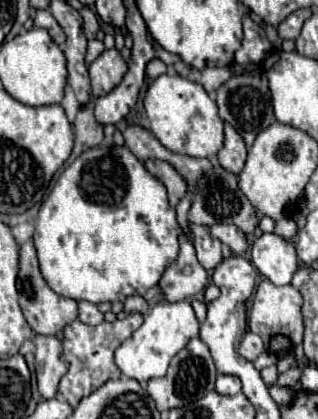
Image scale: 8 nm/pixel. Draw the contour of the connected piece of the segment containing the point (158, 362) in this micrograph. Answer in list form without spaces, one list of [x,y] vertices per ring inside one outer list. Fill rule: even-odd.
[[[188,300],[182,302],[158,302],[154,304],[152,312],[144,318],[144,324],[130,336],[126,342],[120,344],[116,350],[116,364],[128,378],[134,378],[140,382],[142,388],[146,388],[148,380],[152,378],[164,378],[170,360],[200,332],[200,322],[190,306]]]

